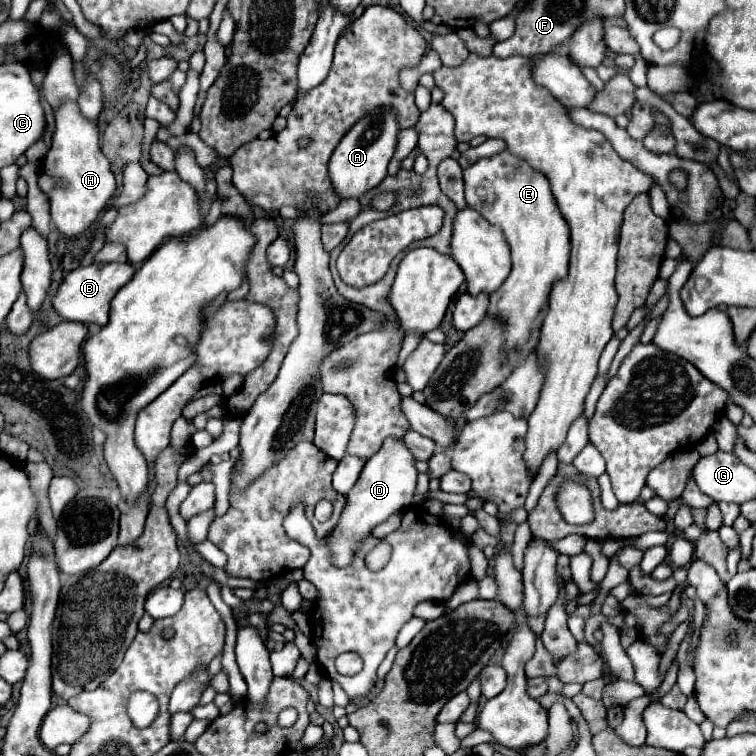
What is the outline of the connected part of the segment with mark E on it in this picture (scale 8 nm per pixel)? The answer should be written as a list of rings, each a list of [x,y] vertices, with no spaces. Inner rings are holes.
[[[507,148],[491,158],[481,158],[465,170],[465,200],[469,208],[475,208],[489,224],[497,226],[511,246],[513,270],[489,296],[489,314],[505,322],[507,350],[513,352],[519,344],[527,342],[531,324],[547,302],[553,282],[567,276],[571,252],[569,226],[563,222],[559,206],[555,206],[547,178],[539,170],[531,170],[523,158],[515,158]]]

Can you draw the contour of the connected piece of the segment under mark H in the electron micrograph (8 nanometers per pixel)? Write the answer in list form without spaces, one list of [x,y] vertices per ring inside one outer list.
[[[65,102],[55,112],[55,134],[51,150],[43,162],[45,174],[59,178],[63,186],[49,194],[51,200],[51,220],[55,228],[67,238],[79,238],[103,212],[107,202],[117,190],[117,180],[109,168],[109,160],[99,148],[97,122],[87,120],[75,102]]]

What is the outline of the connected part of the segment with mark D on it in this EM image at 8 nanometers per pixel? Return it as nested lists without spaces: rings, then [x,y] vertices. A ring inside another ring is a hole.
[[[387,438],[381,450],[371,456],[357,480],[357,484],[347,492],[347,506],[341,514],[339,524],[333,530],[329,540],[329,548],[333,552],[335,566],[347,566],[351,562],[351,552],[359,548],[359,542],[383,520],[387,520],[393,512],[405,510],[413,502],[413,494],[417,488],[417,468],[415,456],[407,448],[403,438]]]

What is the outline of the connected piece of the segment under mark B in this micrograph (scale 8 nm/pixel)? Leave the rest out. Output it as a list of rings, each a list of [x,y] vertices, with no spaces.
[[[93,262],[89,266],[81,266],[73,272],[69,272],[59,286],[55,298],[53,298],[53,308],[63,320],[71,322],[85,322],[85,324],[99,324],[105,326],[109,322],[109,304],[117,290],[125,286],[135,274],[135,266],[131,262],[111,262],[111,264],[101,264]]]

